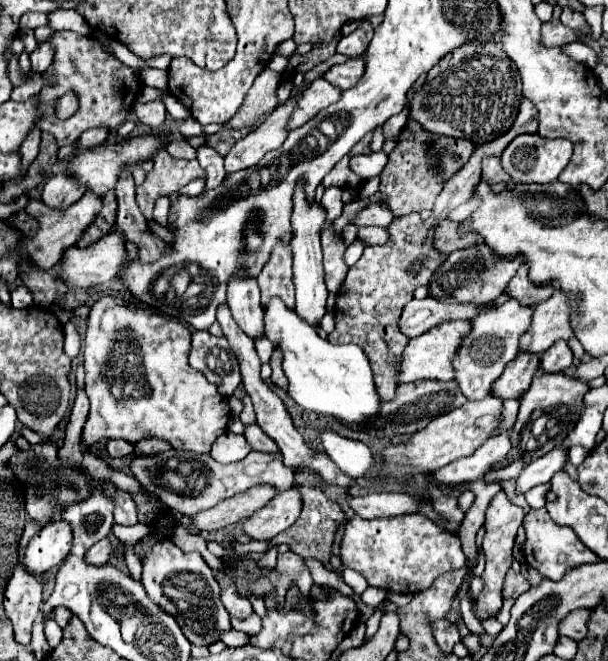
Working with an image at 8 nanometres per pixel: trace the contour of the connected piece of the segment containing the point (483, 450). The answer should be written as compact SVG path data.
M499 434L483 442L479 450L475 450L469 458L457 458L457 462L449 462L443 470L435 470L431 480L435 484L461 484L471 480L481 480L493 464L503 462L511 450L511 442L507 434Z

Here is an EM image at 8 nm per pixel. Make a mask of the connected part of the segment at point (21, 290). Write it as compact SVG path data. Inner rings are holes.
M25 286L15 288L13 292L10 292L10 296L13 308L29 308L33 304L33 296L31 296L31 292Z

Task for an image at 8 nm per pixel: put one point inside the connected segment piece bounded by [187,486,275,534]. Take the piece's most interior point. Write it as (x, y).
(242, 505)

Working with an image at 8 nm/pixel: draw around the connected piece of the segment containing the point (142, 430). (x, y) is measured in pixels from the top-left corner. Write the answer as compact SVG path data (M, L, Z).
M103 296L93 304L87 320L87 336L83 346L85 364L85 392L91 402L89 418L83 430L83 444L93 446L99 440L123 438L139 442L145 438L167 440L173 448L191 450L197 454L209 452L213 442L227 432L231 408L225 396L207 382L201 372L193 370L187 362L191 346L191 332L177 320L153 312L145 306L125 306L111 296Z

